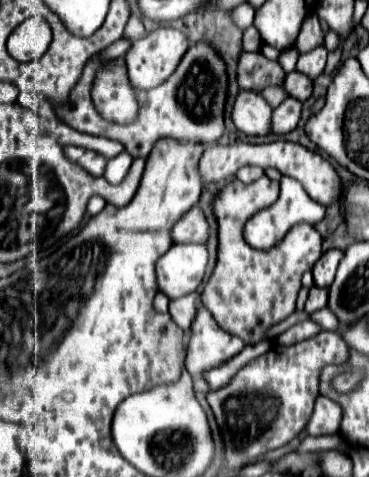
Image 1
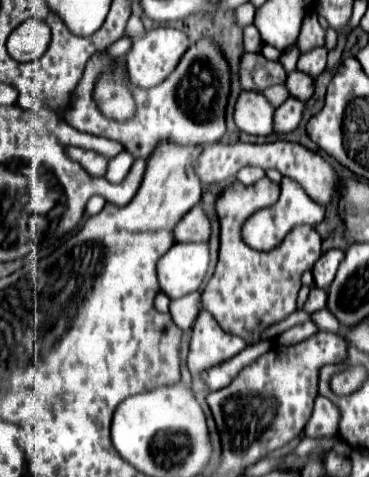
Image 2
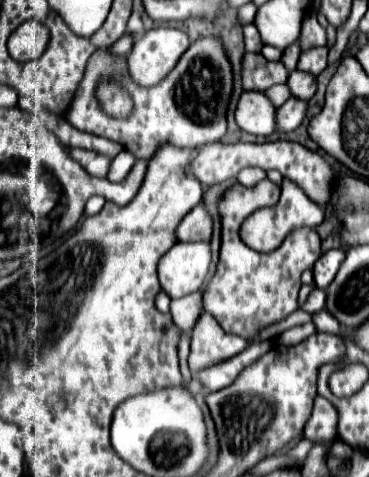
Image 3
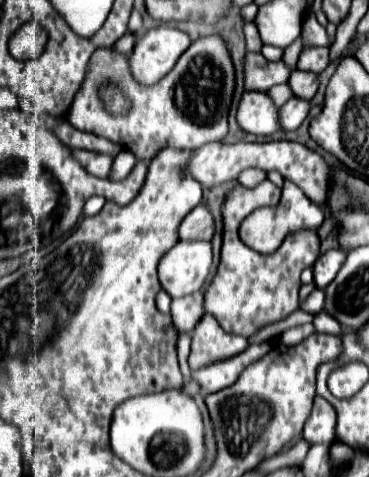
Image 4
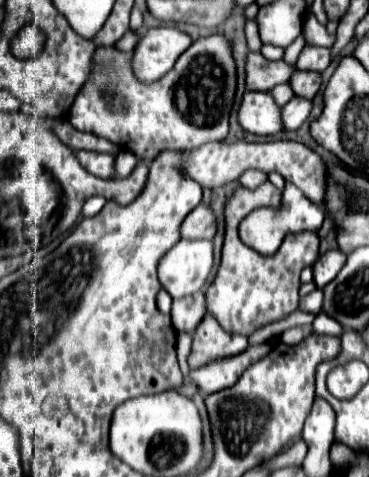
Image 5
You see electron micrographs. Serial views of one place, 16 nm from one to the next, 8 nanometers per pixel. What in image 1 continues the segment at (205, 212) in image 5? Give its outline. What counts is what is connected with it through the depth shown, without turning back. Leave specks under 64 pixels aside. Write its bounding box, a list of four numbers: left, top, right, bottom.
[172,206,208,242]

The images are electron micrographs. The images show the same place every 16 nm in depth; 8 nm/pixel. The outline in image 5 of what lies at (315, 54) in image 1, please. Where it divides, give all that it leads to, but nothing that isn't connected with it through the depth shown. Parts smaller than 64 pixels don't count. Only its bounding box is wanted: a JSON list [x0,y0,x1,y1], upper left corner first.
[296,46,330,72]

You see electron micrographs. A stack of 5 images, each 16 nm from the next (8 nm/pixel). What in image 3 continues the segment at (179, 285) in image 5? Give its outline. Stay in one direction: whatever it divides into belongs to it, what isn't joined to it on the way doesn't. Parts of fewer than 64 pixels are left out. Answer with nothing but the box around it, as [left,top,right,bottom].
[158,242,212,298]

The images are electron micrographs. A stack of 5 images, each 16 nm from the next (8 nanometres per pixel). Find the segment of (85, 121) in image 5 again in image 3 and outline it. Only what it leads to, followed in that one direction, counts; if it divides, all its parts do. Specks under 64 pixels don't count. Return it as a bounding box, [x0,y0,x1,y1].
[66,36,234,160]

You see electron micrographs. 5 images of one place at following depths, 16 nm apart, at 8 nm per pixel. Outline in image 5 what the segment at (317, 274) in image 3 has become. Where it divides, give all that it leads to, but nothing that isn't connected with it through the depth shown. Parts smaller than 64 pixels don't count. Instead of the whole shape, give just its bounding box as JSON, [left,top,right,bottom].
[312,250,346,288]

